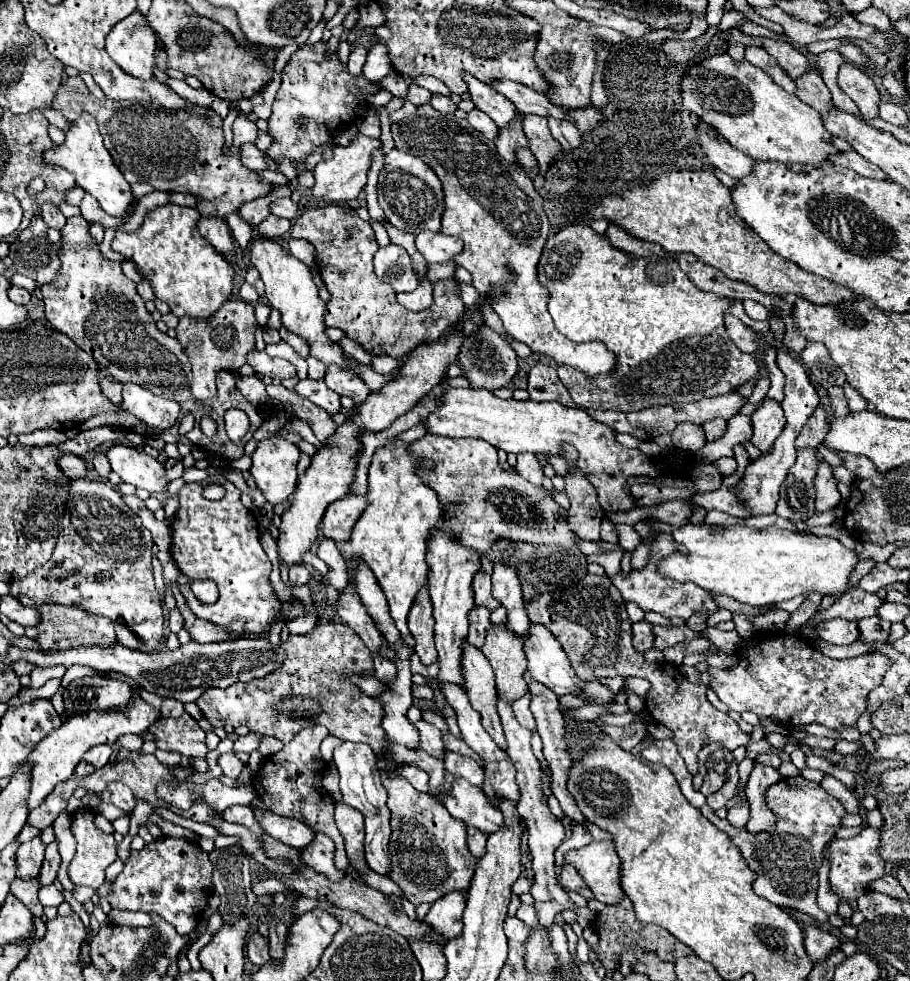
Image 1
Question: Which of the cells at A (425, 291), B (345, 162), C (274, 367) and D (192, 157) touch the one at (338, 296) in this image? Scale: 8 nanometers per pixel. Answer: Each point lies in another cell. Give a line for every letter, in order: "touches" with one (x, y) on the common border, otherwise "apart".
A: touches (411, 309)
B: touches (332, 203)
C: apart
D: apart

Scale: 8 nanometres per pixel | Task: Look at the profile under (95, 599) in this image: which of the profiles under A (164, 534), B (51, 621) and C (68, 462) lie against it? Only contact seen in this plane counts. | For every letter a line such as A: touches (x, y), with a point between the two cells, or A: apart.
A: touches (139, 518)
B: touches (86, 613)
C: touches (77, 478)

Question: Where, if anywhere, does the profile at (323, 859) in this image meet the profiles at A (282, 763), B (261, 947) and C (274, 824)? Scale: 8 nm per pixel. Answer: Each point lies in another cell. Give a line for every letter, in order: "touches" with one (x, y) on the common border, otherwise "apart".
A: touches (334, 849)
B: apart
C: touches (308, 842)

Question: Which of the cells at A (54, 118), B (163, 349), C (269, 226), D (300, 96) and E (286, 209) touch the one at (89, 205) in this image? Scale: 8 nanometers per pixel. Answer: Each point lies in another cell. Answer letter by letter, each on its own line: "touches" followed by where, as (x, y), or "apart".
A: apart
B: touches (85, 219)
C: apart
D: apart
E: apart

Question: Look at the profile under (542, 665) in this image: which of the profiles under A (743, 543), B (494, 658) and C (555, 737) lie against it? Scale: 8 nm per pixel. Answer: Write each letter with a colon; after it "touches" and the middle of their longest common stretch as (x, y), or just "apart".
A: apart
B: touches (525, 656)
C: touches (542, 683)

